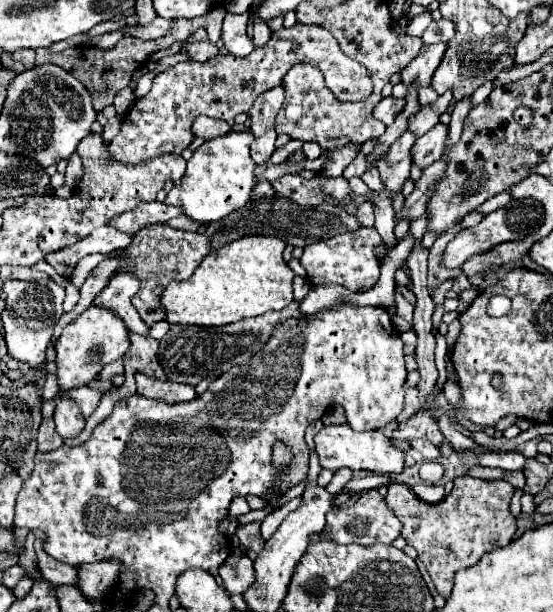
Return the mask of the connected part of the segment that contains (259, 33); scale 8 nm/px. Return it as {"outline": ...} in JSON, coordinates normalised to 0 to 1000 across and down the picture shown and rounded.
{"outline":[[[463,29],[463,33],[459,33],[459,52],[456,52],[459,72],[463,72],[463,75],[481,72],[485,59],[488,59],[488,46],[485,46],[485,39],[481,39],[474,29]]]}

